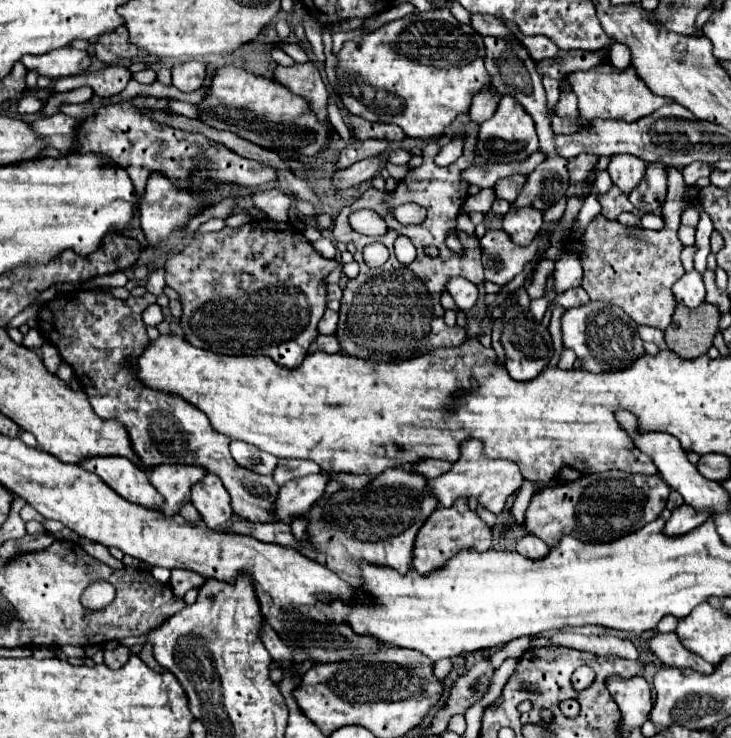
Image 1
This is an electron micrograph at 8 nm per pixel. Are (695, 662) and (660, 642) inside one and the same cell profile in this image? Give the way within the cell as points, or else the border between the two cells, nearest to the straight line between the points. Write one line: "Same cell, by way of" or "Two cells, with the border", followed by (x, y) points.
Same cell, by way of (680, 654)

